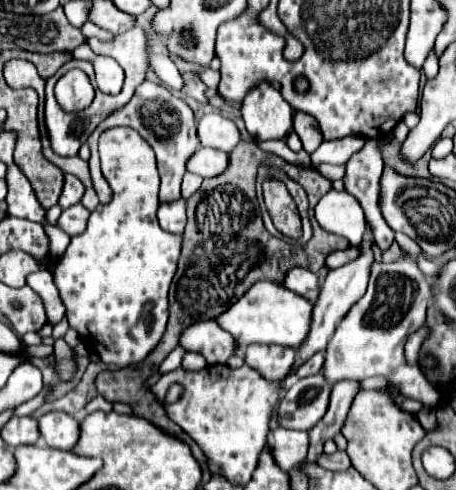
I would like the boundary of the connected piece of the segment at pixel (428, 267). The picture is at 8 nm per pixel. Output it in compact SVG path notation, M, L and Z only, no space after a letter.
M424 254L416 258L416 264L418 264L418 268L428 276L428 280L434 280L436 272L440 272L440 268L438 268L434 262L430 262L428 258L424 258Z

